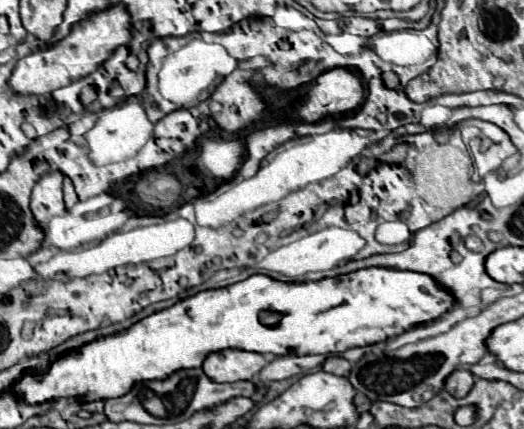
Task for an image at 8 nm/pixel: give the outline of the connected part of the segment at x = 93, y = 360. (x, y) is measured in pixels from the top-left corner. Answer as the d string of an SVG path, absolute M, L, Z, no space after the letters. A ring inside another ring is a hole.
M363 268L351 274L343 274L337 278L323 278L317 282L279 282L265 274L249 276L243 282L219 288L219 290L205 290L191 298L179 300L175 306L155 312L129 330L99 338L73 350L61 358L57 358L49 372L45 374L27 374L17 386L17 394L23 402L41 404L47 400L57 400L63 396L77 396L83 402L91 400L107 400L127 394L135 382L143 380L161 380L181 368L199 368L201 362L219 350L239 348L259 354L275 354L281 356L285 350L291 350L297 356L303 354L341 354L355 346L369 346L383 342L387 338L399 336L409 328L433 322L455 308L453 294L443 288L435 278L409 272L409 270L395 270L395 268ZM259 312L277 312L281 320L275 326L267 326L259 320Z

